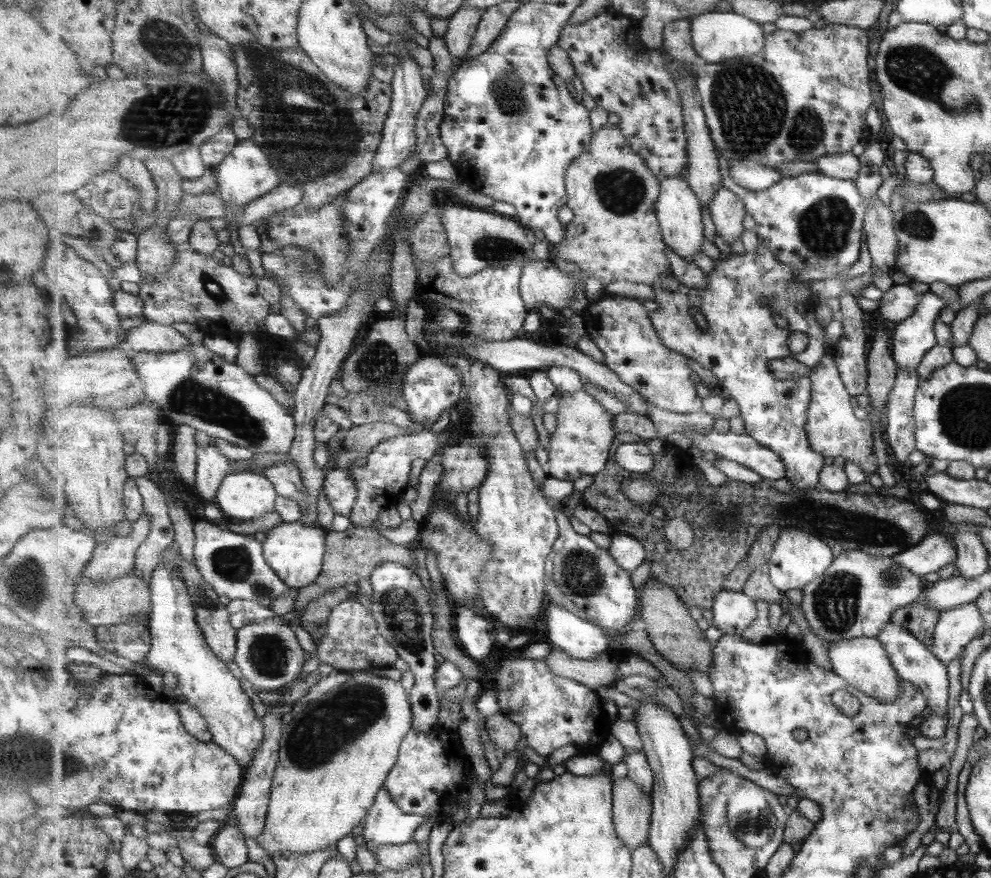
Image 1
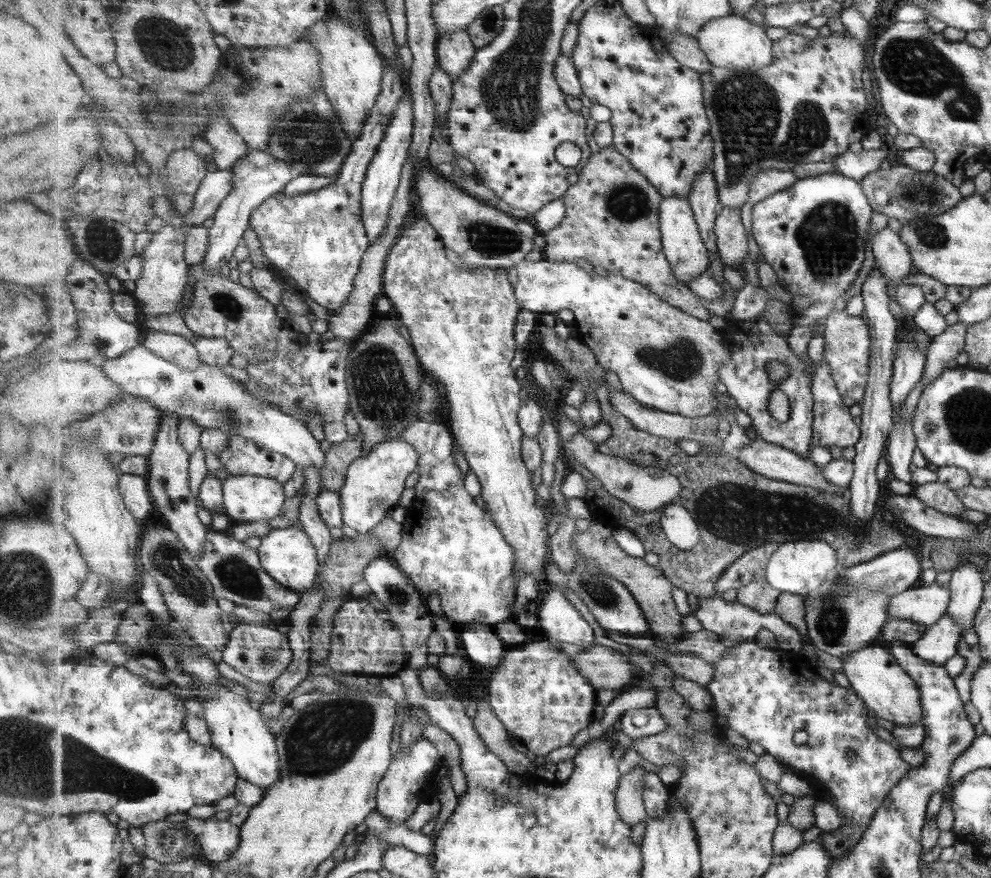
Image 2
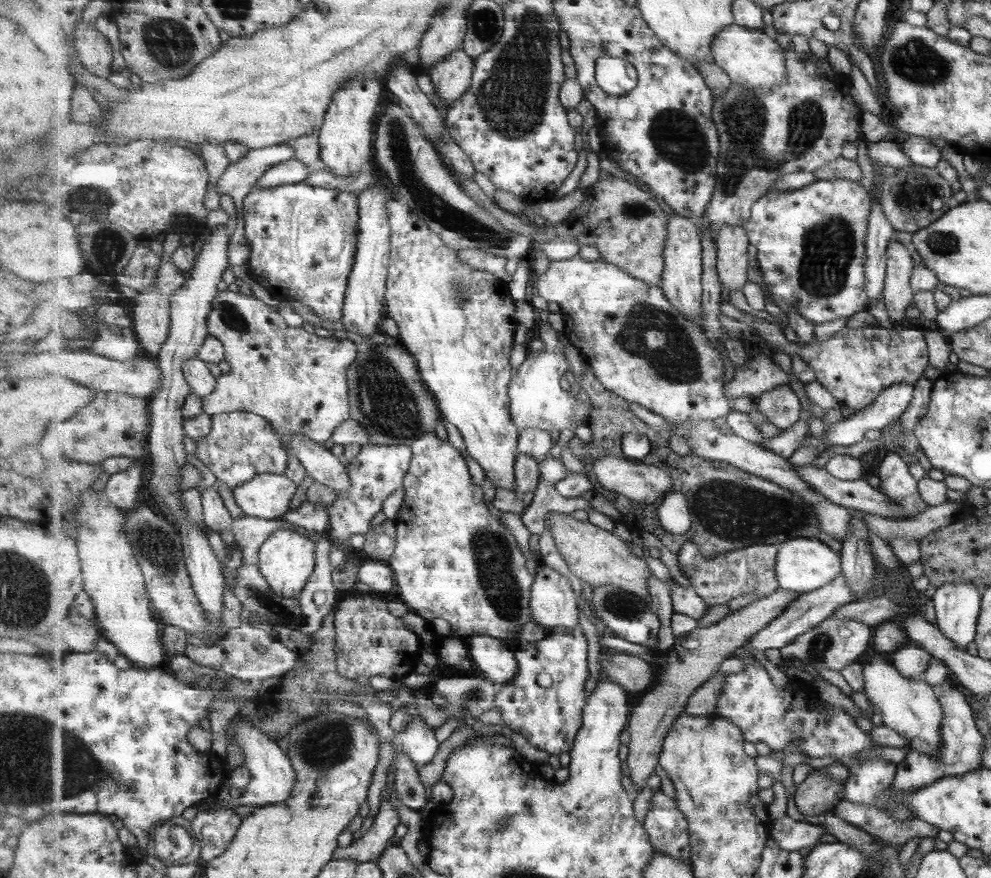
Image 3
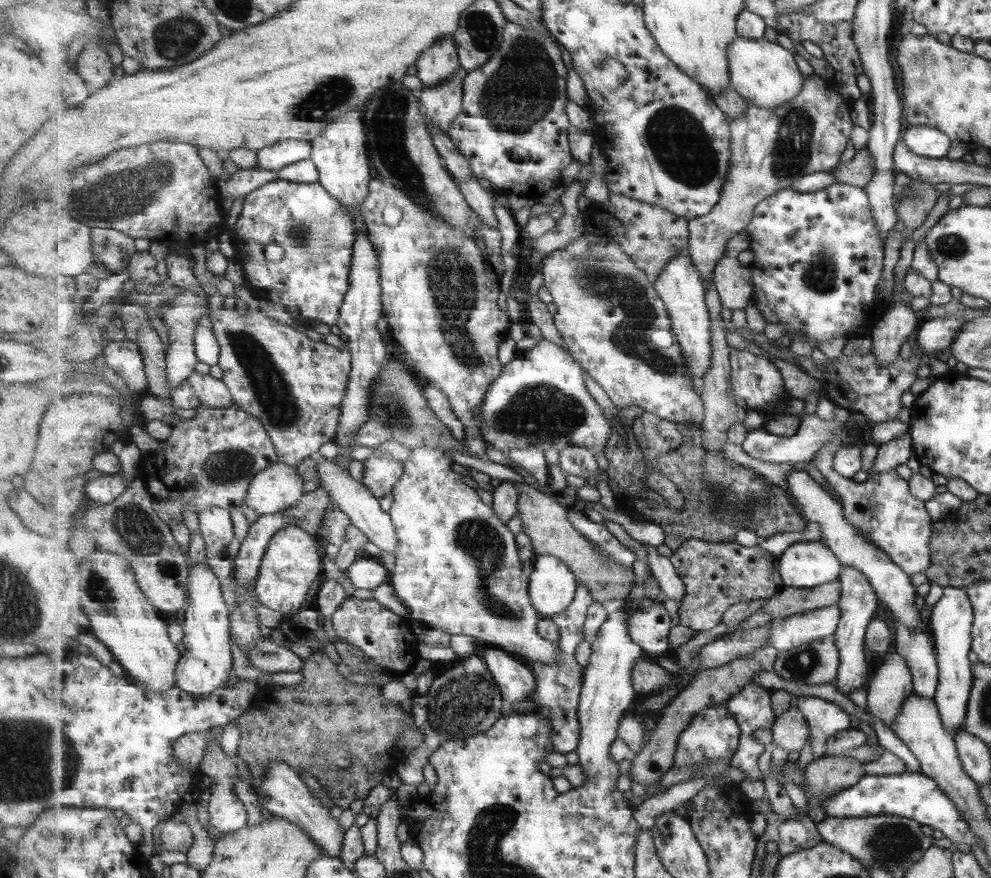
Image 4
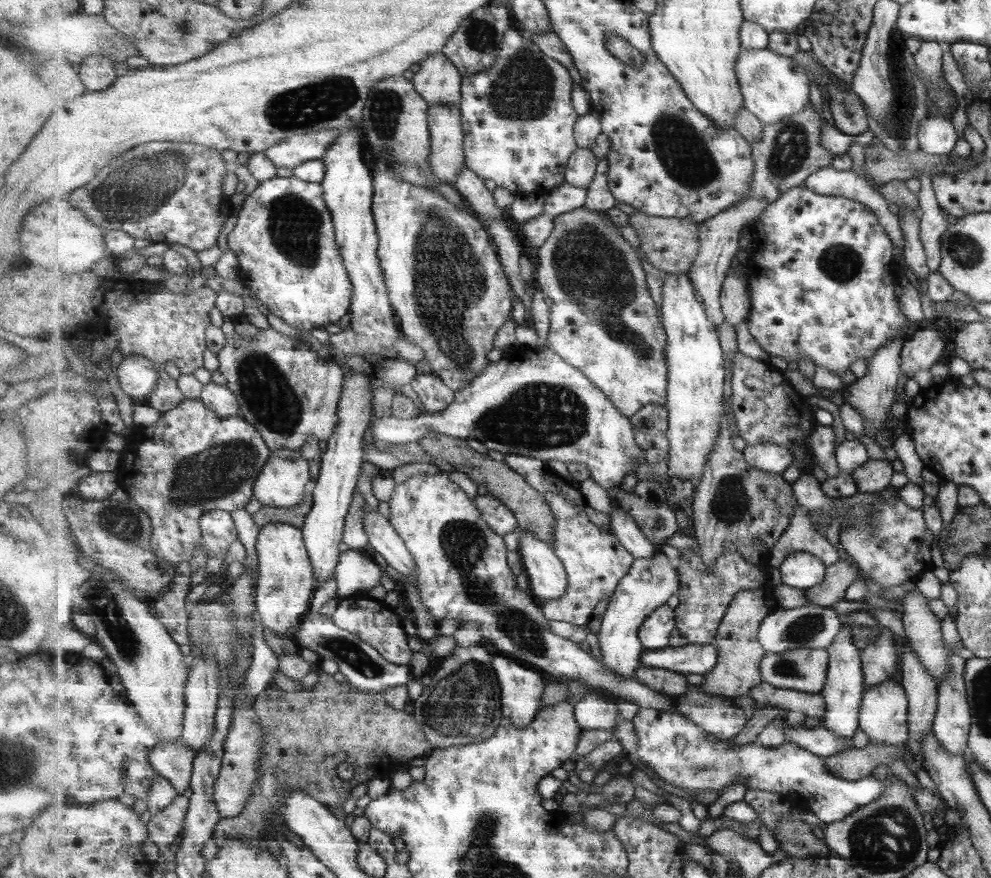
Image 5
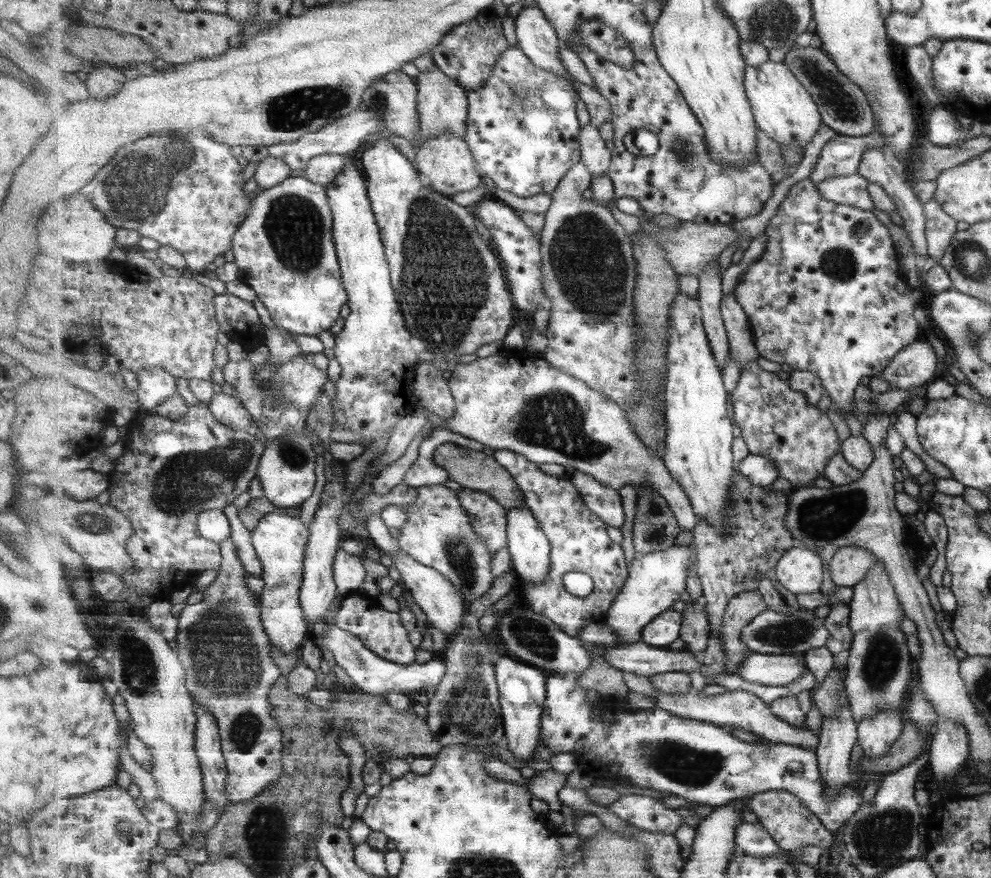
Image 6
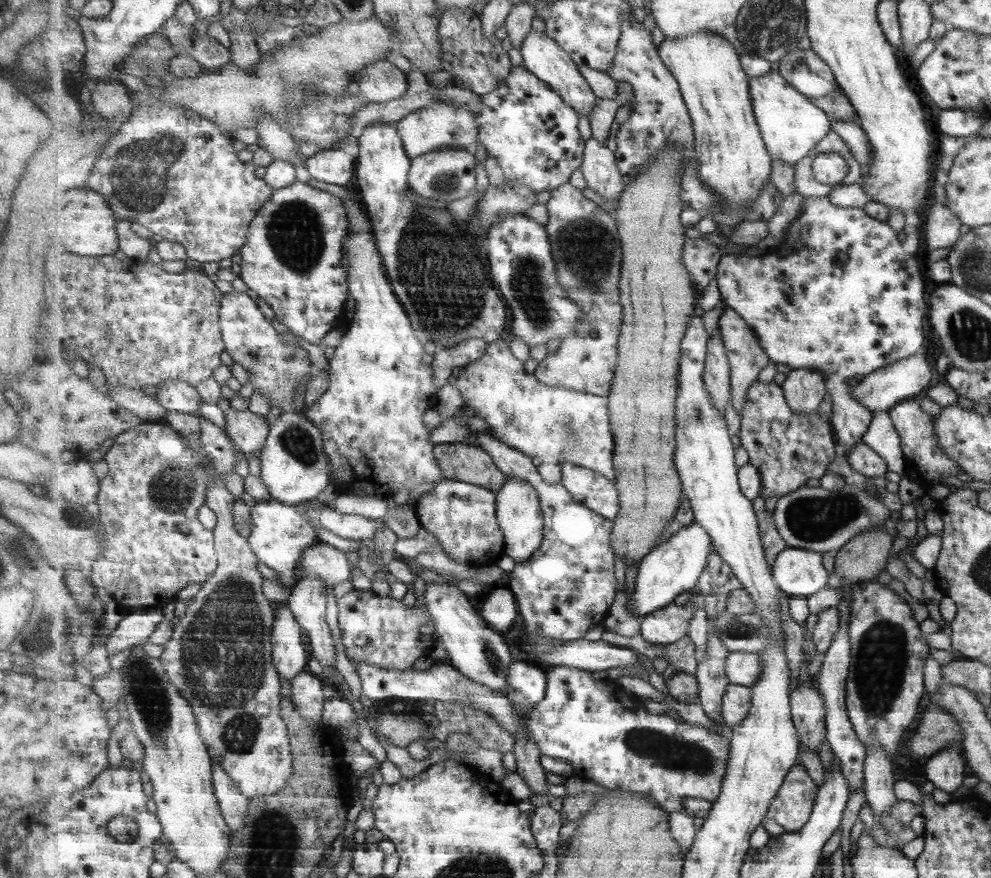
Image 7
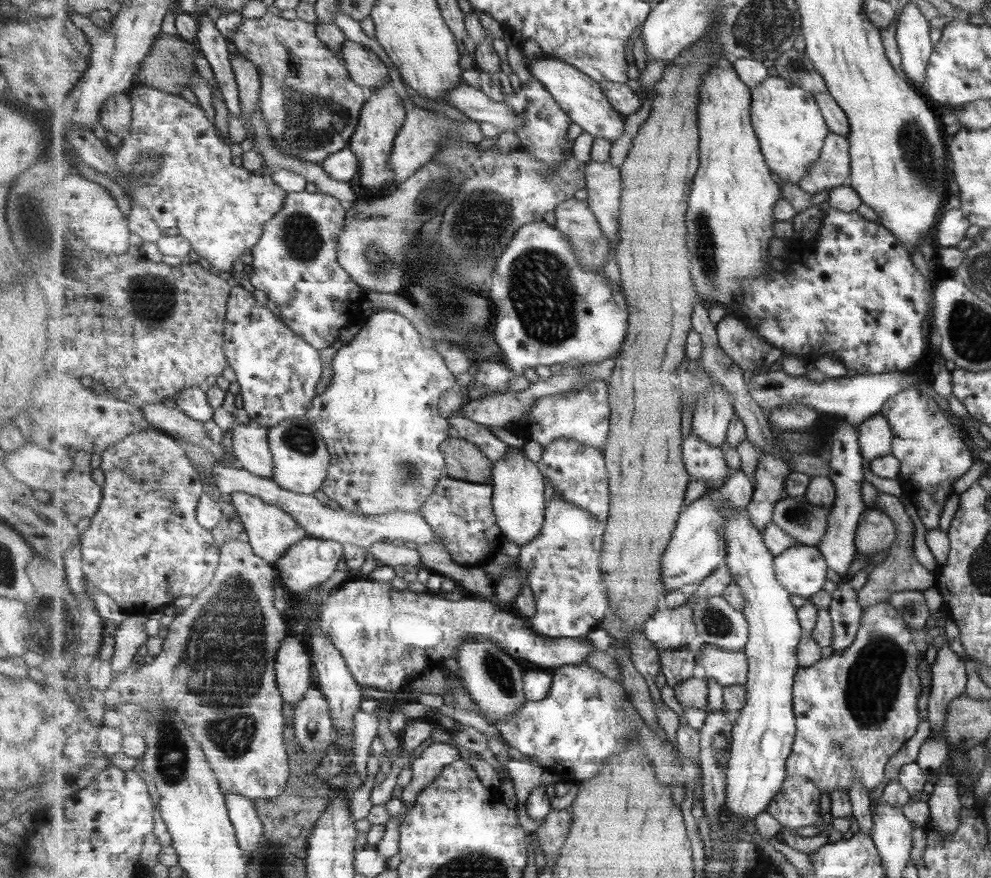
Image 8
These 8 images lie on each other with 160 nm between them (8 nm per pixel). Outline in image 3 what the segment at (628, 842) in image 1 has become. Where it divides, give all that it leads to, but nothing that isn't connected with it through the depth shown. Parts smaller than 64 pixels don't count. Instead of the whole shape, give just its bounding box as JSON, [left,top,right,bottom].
[626,590,799,794]

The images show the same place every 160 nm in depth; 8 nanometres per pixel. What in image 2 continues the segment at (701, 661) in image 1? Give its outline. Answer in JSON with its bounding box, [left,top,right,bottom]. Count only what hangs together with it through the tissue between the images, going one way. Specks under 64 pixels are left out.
[574,518,685,644]

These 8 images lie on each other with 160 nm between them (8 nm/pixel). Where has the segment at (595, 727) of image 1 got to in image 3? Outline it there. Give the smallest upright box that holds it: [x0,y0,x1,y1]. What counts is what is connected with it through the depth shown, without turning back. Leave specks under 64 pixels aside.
[495,626,589,756]

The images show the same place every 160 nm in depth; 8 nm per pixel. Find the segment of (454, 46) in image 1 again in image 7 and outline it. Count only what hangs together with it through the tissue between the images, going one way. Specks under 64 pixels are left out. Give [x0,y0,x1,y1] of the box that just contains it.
[408,149,478,203]

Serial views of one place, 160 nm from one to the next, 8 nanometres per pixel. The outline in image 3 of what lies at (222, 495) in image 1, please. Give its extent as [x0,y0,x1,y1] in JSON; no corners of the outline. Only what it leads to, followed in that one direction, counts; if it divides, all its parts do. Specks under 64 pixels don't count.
[233,473,297,519]

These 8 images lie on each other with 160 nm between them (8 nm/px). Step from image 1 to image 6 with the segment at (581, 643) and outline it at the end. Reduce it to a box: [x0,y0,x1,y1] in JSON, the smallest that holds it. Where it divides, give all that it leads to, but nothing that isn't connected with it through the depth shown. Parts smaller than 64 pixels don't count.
[507,504,552,582]

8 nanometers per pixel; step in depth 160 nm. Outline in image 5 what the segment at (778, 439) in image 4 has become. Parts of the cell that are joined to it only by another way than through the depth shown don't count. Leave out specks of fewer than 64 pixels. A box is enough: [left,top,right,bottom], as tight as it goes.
[744,442,794,474]

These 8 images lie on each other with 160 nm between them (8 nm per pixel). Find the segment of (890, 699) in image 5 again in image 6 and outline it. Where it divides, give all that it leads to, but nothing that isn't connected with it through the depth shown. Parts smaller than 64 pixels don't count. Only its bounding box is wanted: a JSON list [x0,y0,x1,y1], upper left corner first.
[857,711,901,758]

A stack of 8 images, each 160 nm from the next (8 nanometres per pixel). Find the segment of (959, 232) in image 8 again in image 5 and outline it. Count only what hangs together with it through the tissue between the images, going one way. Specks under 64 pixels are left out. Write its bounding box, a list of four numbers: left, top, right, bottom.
[916,174,947,272]

